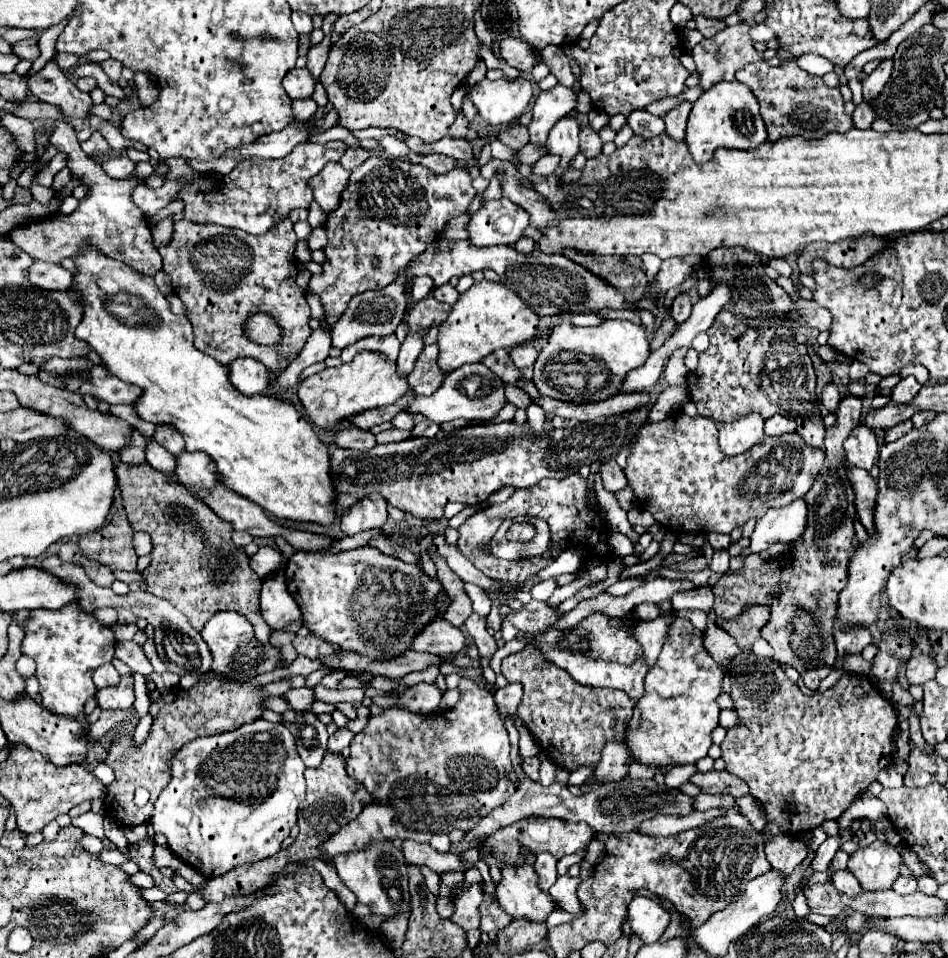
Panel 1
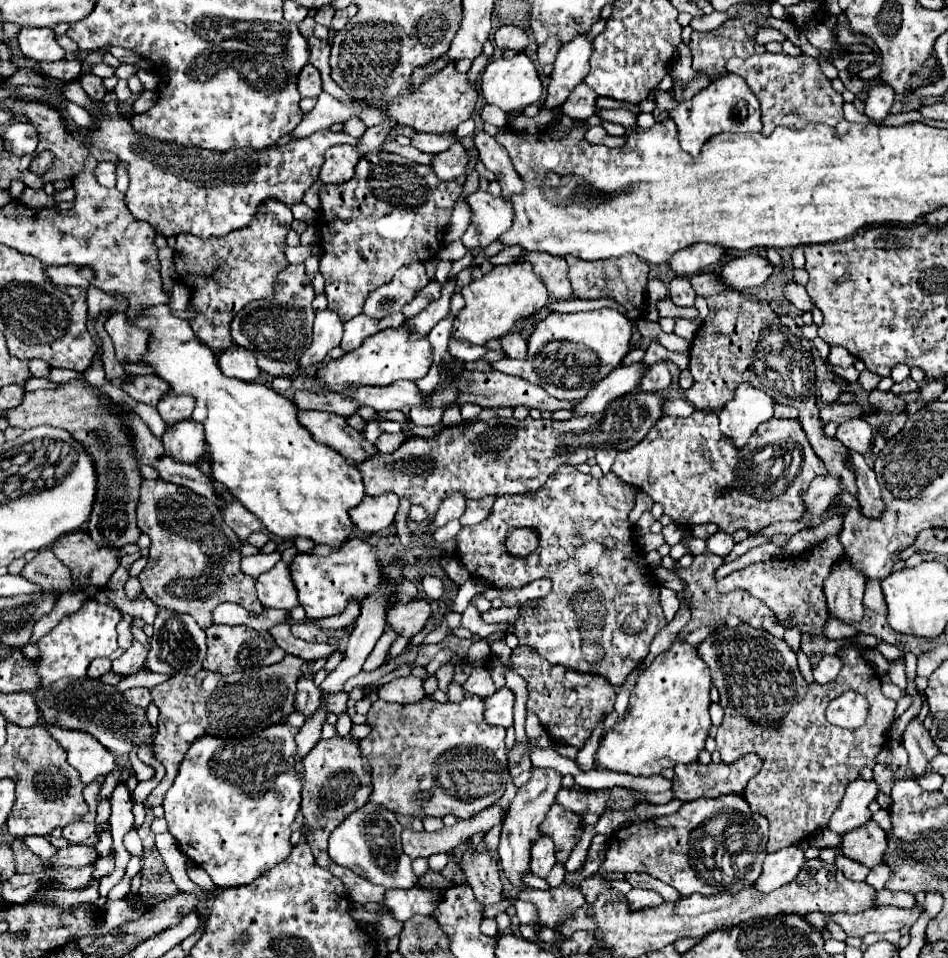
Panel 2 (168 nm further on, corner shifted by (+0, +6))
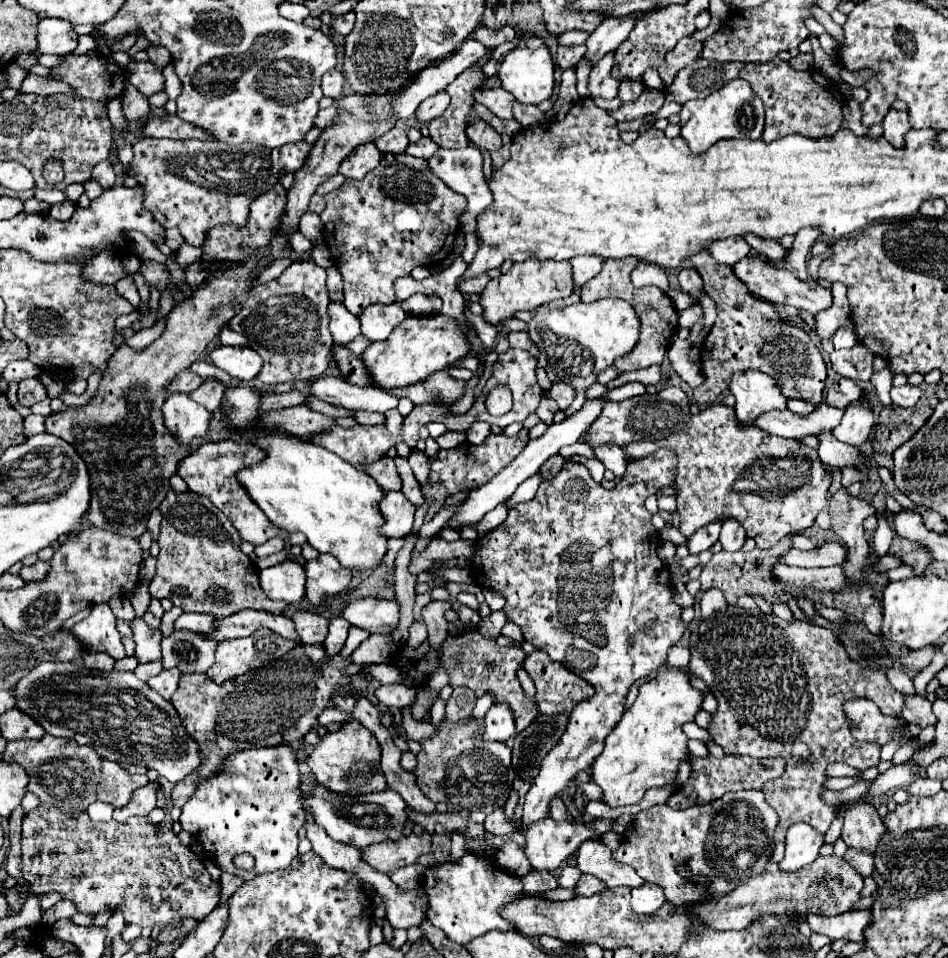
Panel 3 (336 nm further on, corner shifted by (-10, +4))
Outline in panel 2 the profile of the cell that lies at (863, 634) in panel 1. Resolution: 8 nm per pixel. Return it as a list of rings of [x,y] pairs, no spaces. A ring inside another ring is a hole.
[[[848,561],[836,565],[836,569],[824,581],[824,595],[828,601],[828,615],[840,619],[846,625],[860,623],[864,619],[864,577],[854,569],[848,569]]]

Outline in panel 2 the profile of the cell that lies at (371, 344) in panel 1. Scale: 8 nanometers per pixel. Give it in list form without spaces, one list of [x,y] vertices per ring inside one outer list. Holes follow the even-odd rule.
[[[394,313],[392,317],[386,317],[386,321],[376,321],[376,319],[370,319],[370,317],[364,317],[364,315],[358,315],[350,321],[344,323],[344,337],[340,341],[340,349],[342,351],[352,351],[352,349],[358,349],[362,345],[362,341],[374,333],[380,333],[384,329],[398,329],[404,325],[404,315],[402,313]]]

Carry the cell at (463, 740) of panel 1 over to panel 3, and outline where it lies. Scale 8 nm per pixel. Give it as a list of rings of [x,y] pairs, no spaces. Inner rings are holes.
[[[442,721],[436,737],[420,741],[422,751],[418,753],[418,767],[414,773],[418,775],[420,789],[434,803],[446,801],[452,811],[466,809],[488,815],[510,797],[514,771],[510,765],[510,749],[504,743],[482,743],[476,737],[478,727],[482,727],[482,721]]]

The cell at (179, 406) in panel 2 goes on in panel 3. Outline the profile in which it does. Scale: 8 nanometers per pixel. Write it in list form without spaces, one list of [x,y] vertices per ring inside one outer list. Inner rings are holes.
[[[206,379],[196,391],[190,393],[190,399],[194,399],[196,403],[204,405],[210,413],[214,413],[224,399],[224,385],[216,379]]]

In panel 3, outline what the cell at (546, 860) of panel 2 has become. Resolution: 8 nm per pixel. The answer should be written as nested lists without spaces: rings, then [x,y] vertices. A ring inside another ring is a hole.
[[[546,817],[542,821],[536,821],[528,825],[526,829],[526,843],[524,843],[524,853],[534,869],[540,871],[556,871],[560,863],[574,853],[574,849],[580,847],[590,837],[602,837],[606,831],[612,831],[614,819],[594,819],[588,825],[586,823],[576,823],[576,821],[554,821],[552,817]]]

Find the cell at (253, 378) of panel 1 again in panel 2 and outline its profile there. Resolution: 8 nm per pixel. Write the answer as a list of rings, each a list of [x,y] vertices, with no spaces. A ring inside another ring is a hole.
[[[234,345],[232,349],[226,349],[220,359],[220,369],[224,375],[228,377],[236,377],[242,381],[256,381],[256,377],[260,375],[260,367],[256,365],[256,357],[244,349]]]

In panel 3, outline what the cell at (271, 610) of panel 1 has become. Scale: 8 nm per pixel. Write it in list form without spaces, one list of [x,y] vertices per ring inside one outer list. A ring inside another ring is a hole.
[[[290,559],[260,571],[260,585],[270,599],[298,603],[304,597],[304,583],[306,575],[302,565]]]

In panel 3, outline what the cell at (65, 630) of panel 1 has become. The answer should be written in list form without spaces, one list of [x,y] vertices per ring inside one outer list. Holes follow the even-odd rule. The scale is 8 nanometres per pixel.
[[[108,603],[94,605],[92,613],[72,627],[72,633],[88,645],[88,651],[106,651],[114,659],[122,659],[126,655],[120,633],[116,631],[116,617]]]

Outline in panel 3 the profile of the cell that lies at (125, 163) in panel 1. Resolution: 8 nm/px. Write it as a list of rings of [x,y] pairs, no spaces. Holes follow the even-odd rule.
[[[106,159],[106,161],[102,161],[102,163],[98,163],[98,165],[94,165],[94,169],[92,169],[92,179],[94,181],[98,181],[104,189],[110,189],[112,185],[114,185],[114,171],[112,171],[112,165],[110,165],[110,161]]]

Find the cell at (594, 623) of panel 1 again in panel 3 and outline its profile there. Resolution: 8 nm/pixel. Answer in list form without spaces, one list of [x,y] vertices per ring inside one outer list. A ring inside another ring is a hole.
[[[658,449],[644,459],[628,459],[626,473],[612,491],[598,485],[584,463],[566,461],[554,479],[542,481],[532,501],[514,505],[508,519],[494,531],[480,537],[476,545],[476,555],[472,559],[474,581],[482,587],[492,587],[506,599],[504,613],[508,621],[522,629],[528,643],[546,651],[554,661],[594,685],[594,695],[574,707],[562,739],[540,765],[540,773],[524,803],[524,831],[526,823],[546,819],[550,799],[562,795],[576,773],[594,763],[604,749],[606,735],[616,727],[626,711],[624,705],[630,685],[666,665],[666,651],[676,645],[686,631],[686,623],[680,619],[682,607],[678,607],[672,599],[670,571],[656,555],[660,533],[652,525],[652,515],[644,507],[646,497],[672,485],[674,479],[676,453],[672,449]]]

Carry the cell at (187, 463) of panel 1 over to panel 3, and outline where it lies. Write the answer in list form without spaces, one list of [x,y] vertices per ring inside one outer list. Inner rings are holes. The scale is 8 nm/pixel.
[[[172,393],[166,397],[162,405],[164,425],[168,431],[184,445],[188,445],[194,437],[206,437],[210,413],[194,403],[188,393]]]

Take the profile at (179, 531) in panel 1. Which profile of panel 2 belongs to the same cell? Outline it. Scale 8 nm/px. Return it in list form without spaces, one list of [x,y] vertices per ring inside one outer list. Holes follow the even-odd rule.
[[[144,479],[136,507],[138,527],[152,539],[148,565],[140,573],[140,583],[148,599],[160,607],[188,613],[200,627],[212,623],[212,611],[220,603],[238,603],[248,611],[262,611],[256,597],[256,577],[240,569],[240,539],[224,523],[212,501],[190,489],[168,485],[166,481]]]

